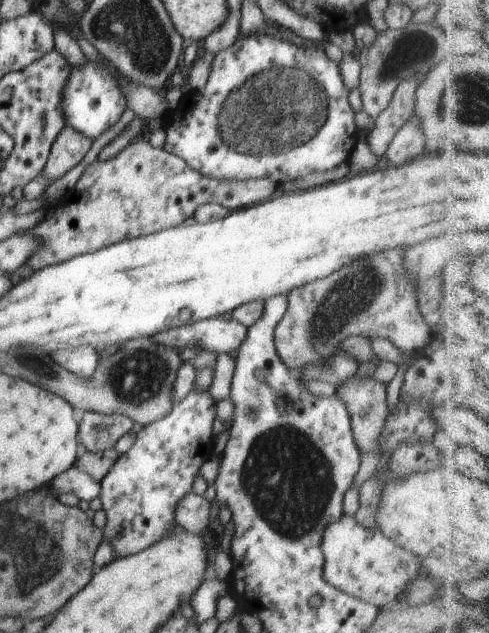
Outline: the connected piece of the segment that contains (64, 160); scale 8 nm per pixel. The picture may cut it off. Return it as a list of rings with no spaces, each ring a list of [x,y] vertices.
[[[65,124],[56,137],[47,163],[41,172],[48,184],[56,182],[74,166],[78,166],[92,143],[90,138],[76,132],[76,128]]]

